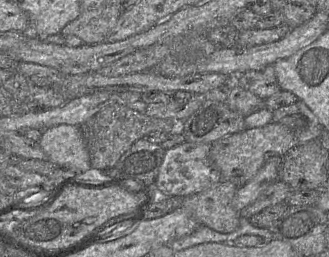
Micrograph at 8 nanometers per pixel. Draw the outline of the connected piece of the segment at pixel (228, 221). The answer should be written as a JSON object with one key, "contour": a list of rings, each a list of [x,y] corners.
{"contour":[[[220,181],[214,186],[182,199],[181,207],[199,225],[207,226],[220,233],[234,232],[240,223],[240,212],[232,206],[238,186]]]}

